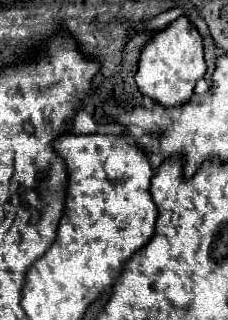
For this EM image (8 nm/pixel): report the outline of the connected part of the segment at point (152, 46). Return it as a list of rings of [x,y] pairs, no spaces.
[[[178,17],[172,25],[164,31],[156,33],[142,49],[136,85],[142,95],[154,99],[164,107],[174,107],[180,103],[188,103],[194,93],[194,85],[206,73],[204,51],[202,51],[202,37],[196,27],[188,21],[188,17]]]

